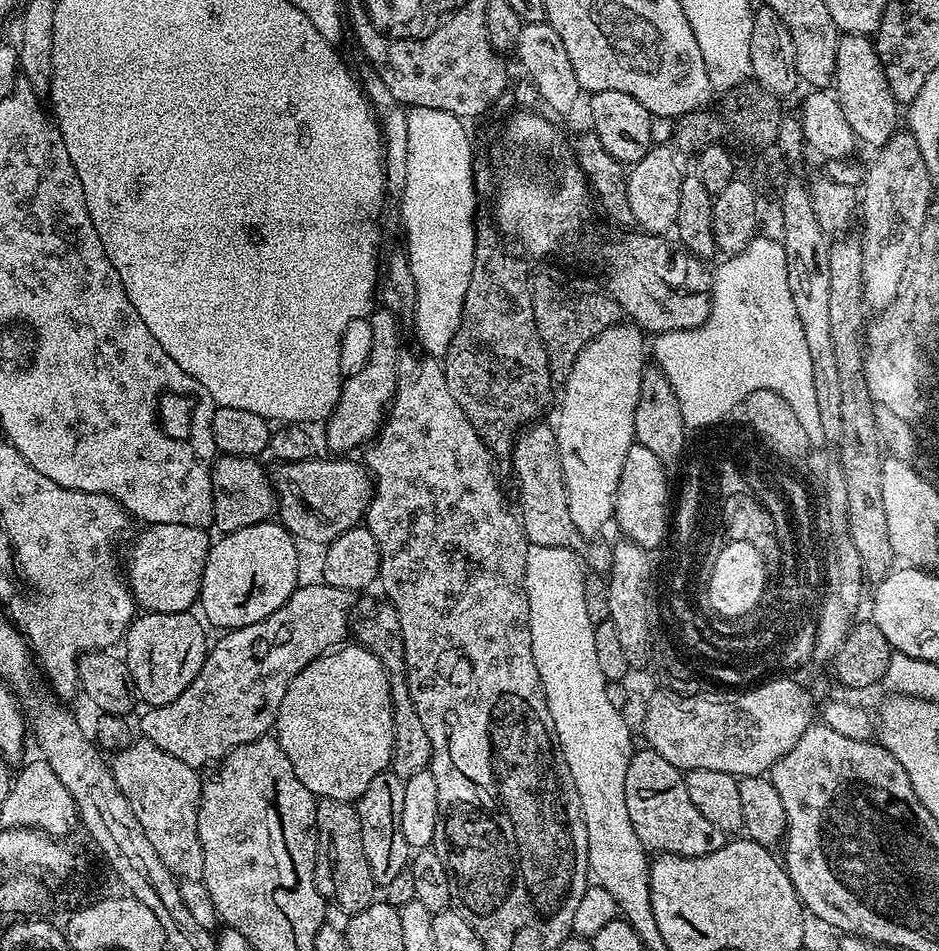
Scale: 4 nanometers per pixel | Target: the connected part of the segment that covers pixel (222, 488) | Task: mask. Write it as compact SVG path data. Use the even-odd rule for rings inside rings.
M217 455L212 461L212 519L221 533L242 530L242 526L269 523L278 512L278 488L259 459L251 456Z

